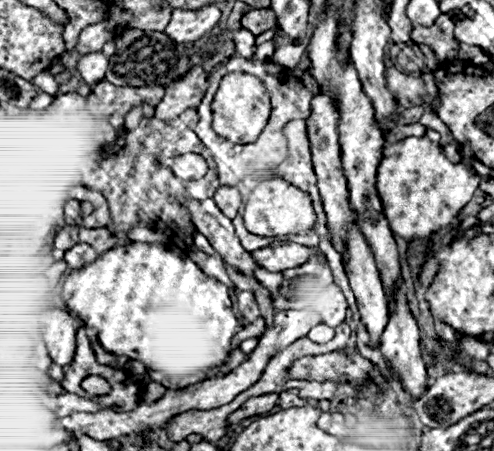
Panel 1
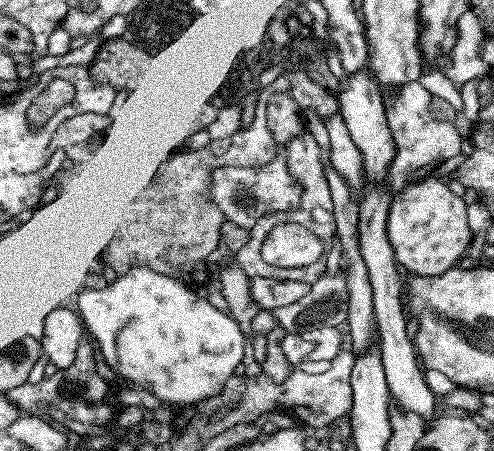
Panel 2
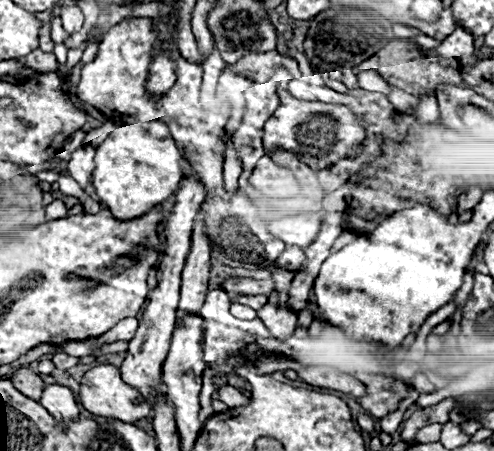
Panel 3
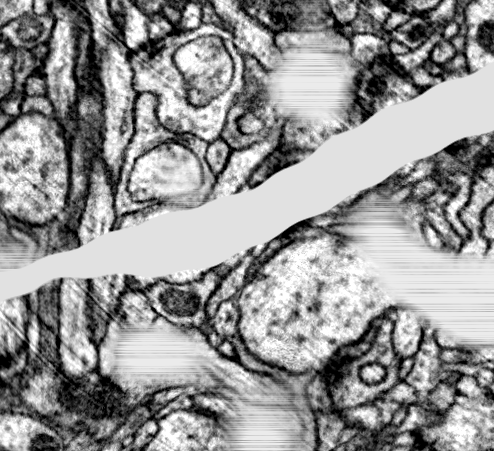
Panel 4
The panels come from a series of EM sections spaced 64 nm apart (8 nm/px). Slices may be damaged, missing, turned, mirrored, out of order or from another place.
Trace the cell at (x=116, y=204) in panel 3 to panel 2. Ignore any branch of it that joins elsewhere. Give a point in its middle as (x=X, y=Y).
(x=427, y=225)

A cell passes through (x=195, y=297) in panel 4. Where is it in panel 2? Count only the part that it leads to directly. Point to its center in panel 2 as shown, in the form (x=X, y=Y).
(x=325, y=307)

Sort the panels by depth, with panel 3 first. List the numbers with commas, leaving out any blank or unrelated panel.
3, 2, 1, 4

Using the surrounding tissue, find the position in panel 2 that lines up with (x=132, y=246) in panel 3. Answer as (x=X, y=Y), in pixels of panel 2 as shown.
(x=427, y=299)

